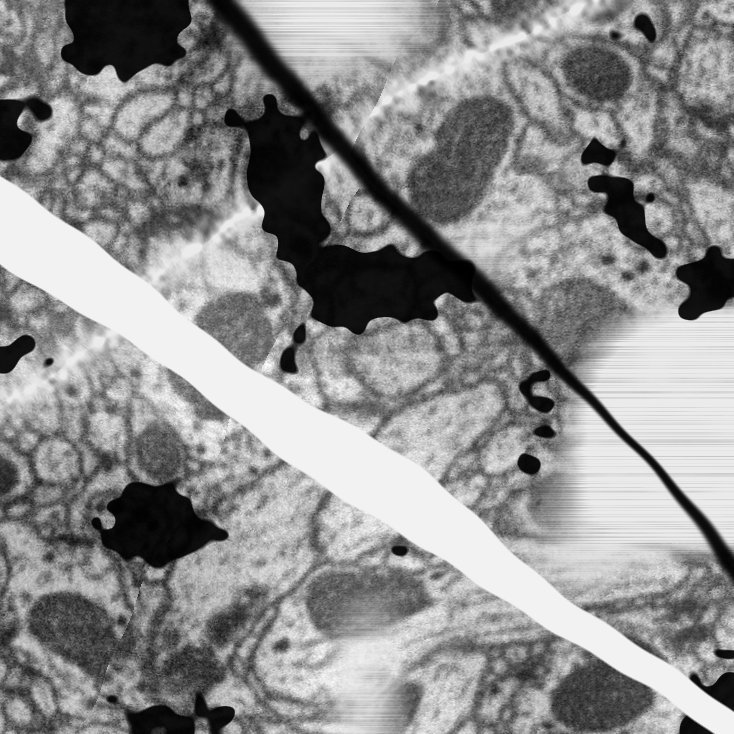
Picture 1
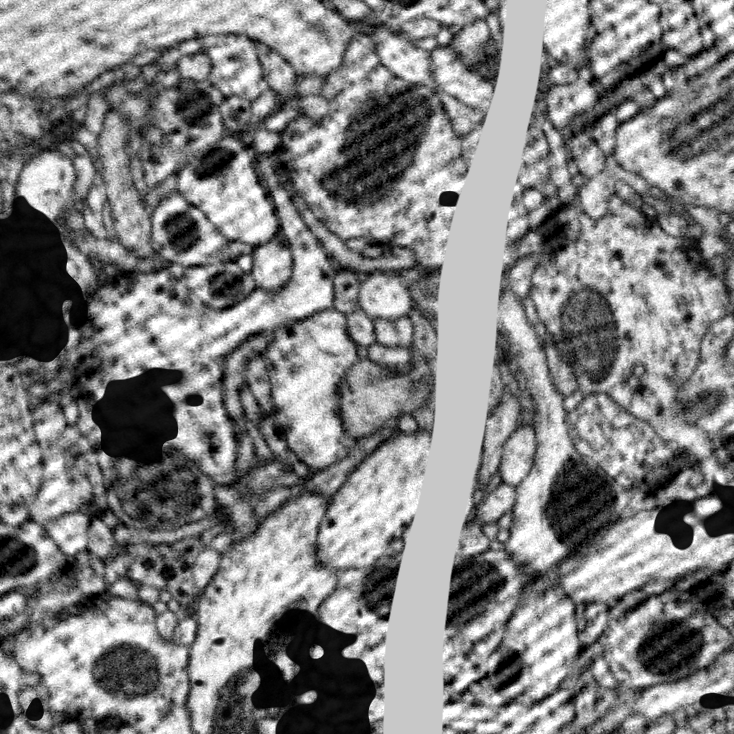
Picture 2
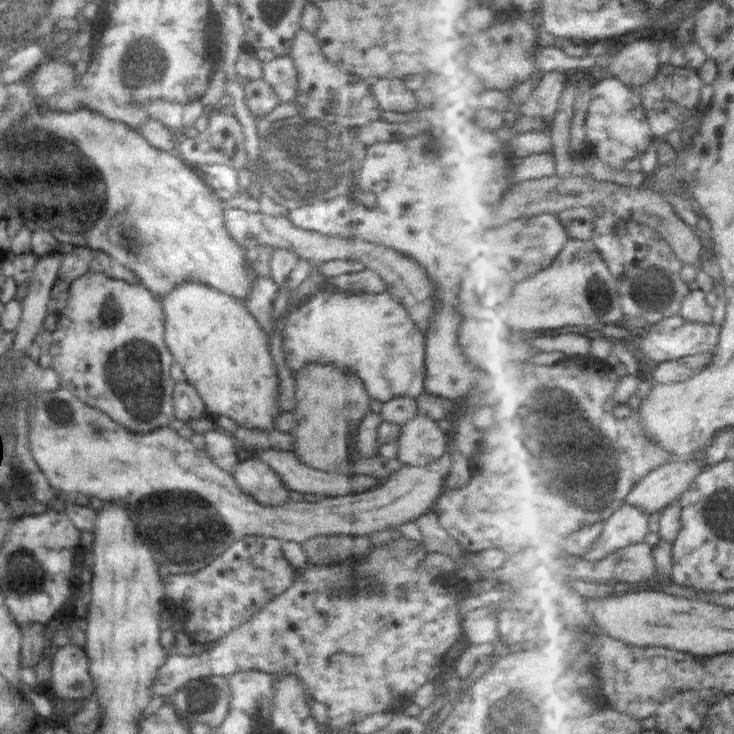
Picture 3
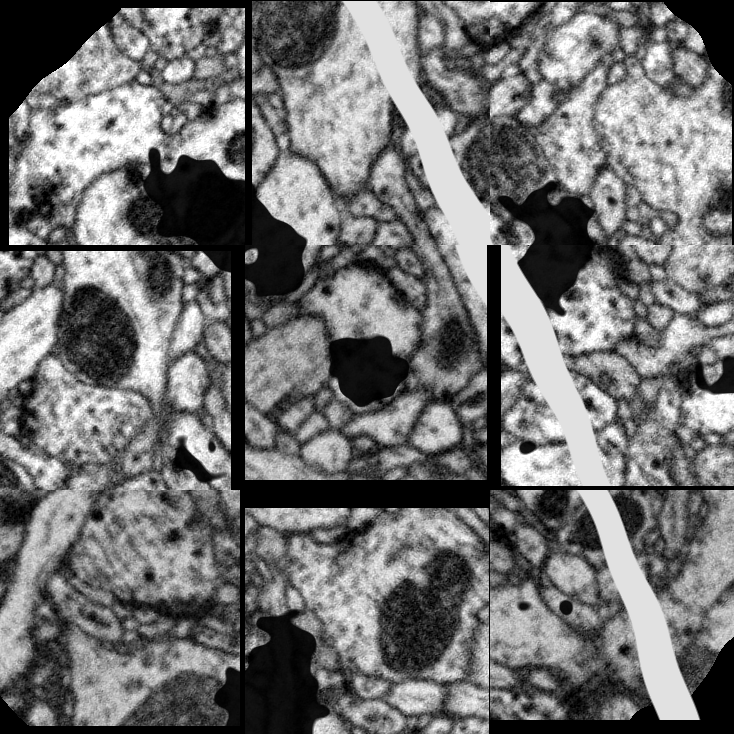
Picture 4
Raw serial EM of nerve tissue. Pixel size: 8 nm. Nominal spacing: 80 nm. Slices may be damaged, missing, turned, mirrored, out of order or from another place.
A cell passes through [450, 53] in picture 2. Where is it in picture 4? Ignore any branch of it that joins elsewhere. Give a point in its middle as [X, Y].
[412, 697]

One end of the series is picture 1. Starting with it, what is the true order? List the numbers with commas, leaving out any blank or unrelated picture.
1, 2, 3, 4

